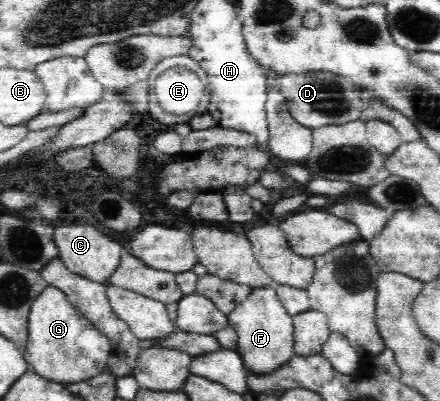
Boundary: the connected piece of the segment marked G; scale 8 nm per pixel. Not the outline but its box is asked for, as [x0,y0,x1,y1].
[22,287,112,385]

